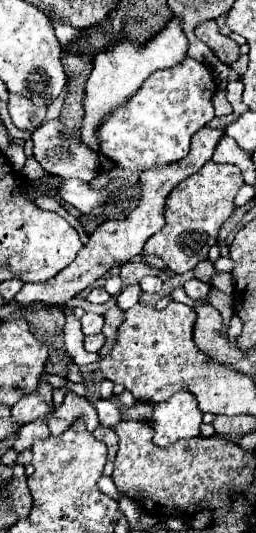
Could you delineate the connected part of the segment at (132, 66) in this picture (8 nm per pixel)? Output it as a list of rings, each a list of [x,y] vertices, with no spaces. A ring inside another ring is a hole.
[[[174,16],[168,22],[168,28],[160,30],[158,36],[150,38],[146,44],[134,44],[132,40],[120,40],[114,42],[112,48],[100,52],[94,58],[94,70],[86,82],[86,98],[84,98],[84,124],[82,124],[82,142],[92,146],[94,150],[98,150],[98,140],[94,136],[96,132],[96,124],[100,124],[100,120],[104,116],[108,116],[108,112],[112,112],[112,108],[118,108],[120,104],[124,104],[124,100],[128,100],[128,96],[132,96],[132,92],[136,92],[136,88],[140,88],[140,84],[156,70],[162,68],[170,68],[176,62],[184,60],[188,50],[188,38],[184,36],[182,30],[182,20],[178,16]]]

